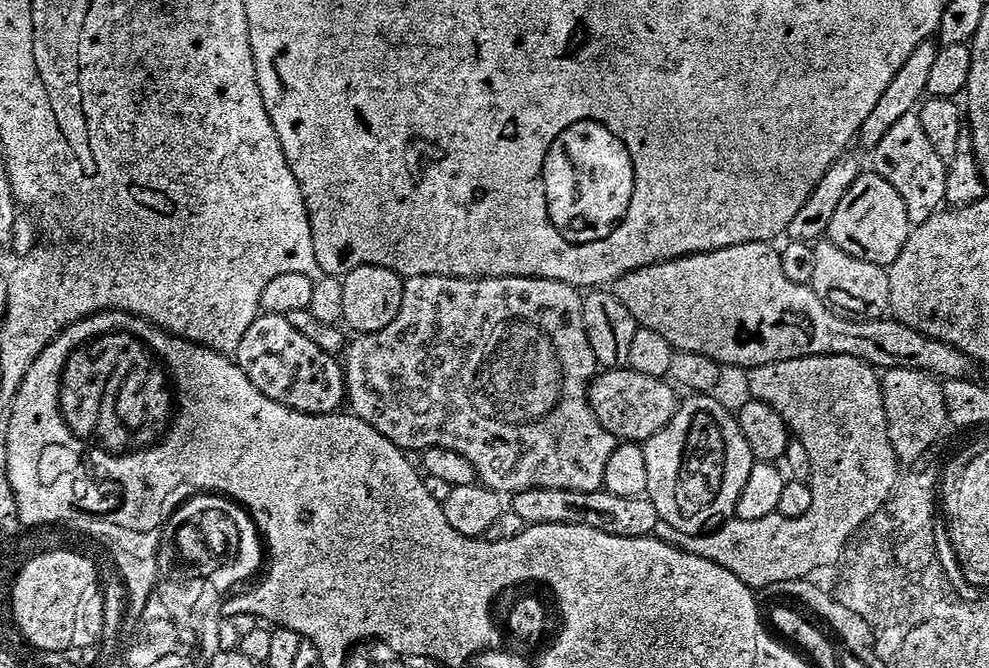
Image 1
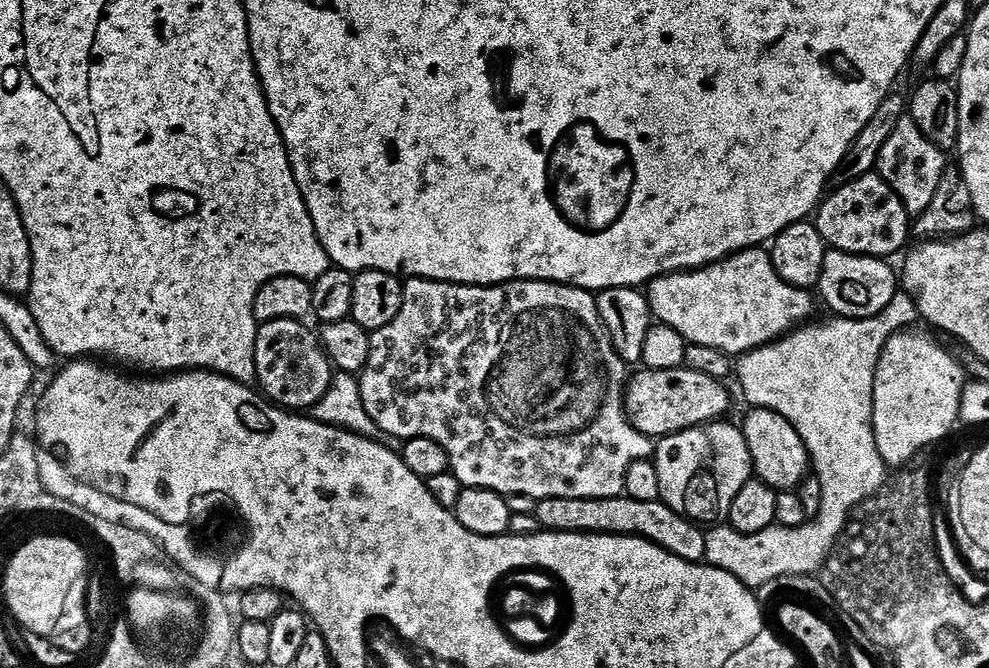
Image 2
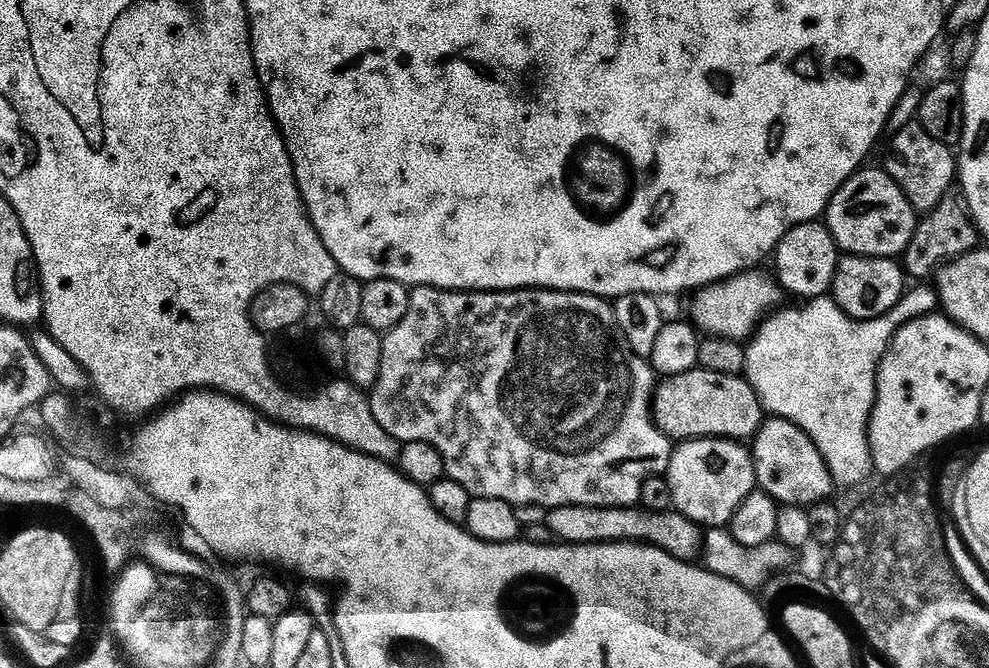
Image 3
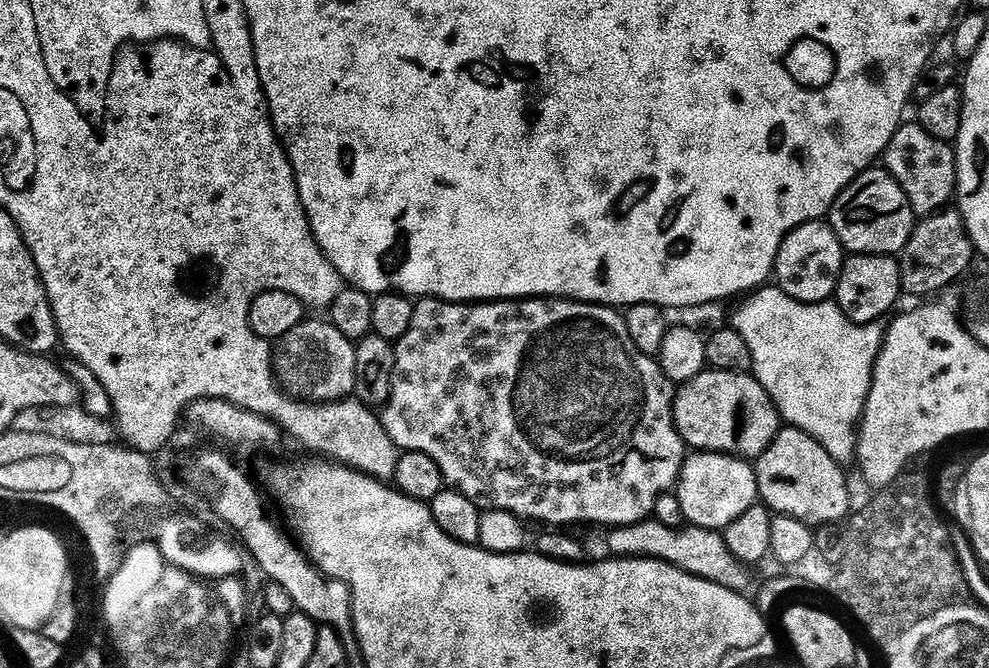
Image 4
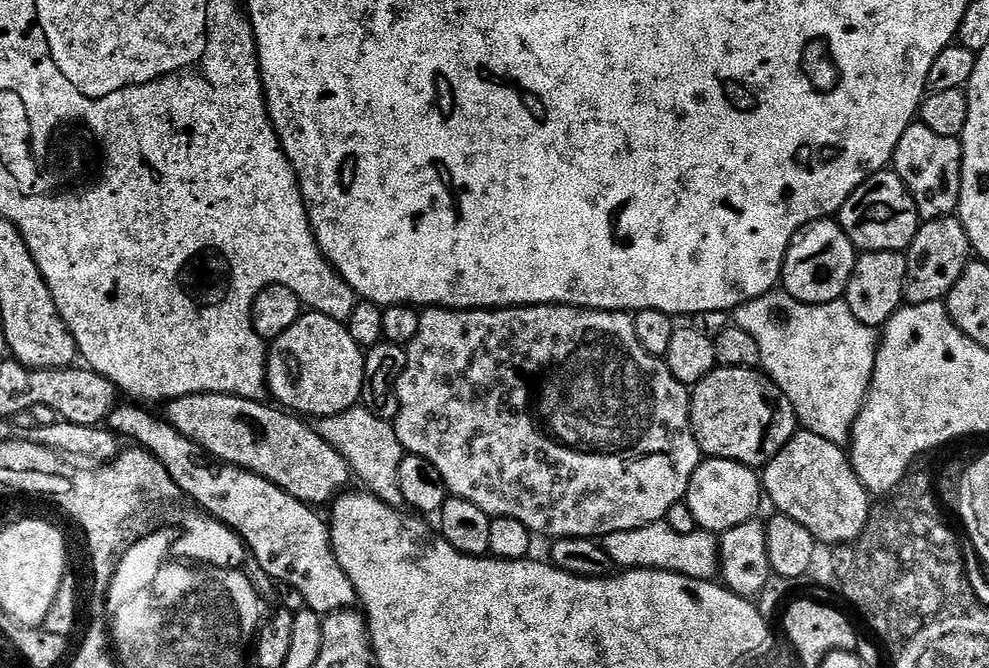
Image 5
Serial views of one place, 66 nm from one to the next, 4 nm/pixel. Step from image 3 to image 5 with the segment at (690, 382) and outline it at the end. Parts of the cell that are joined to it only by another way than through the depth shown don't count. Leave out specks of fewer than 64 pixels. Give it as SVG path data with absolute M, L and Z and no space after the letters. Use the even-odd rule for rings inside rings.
M717 367L702 382L698 382L690 392L690 426L694 438L700 443L701 453L713 460L733 460L747 468L763 469L774 459L778 450L790 442L798 430L796 411L787 398L778 390L774 381L763 371L754 368Z

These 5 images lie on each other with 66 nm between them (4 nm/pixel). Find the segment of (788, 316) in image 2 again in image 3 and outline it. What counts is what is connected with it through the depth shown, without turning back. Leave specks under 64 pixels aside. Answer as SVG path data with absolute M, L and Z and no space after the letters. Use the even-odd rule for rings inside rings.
M749 270L722 284L699 289L691 297L691 323L705 337L718 340L744 342L755 333L758 325L781 303L782 289L771 275L764 270ZM777 303L777 304L776 304ZM776 304L776 305L775 305Z

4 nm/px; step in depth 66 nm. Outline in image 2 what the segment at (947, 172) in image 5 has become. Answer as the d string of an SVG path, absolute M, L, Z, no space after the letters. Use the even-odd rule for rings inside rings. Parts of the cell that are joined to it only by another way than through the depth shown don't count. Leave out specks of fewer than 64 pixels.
M900 118L895 121L894 134L886 138L886 146L875 153L875 171L898 194L898 198L904 203L904 209L909 217L921 216L928 209L930 202L934 202L934 194L938 194L938 186L944 177L946 167L945 153L940 151L911 118Z

